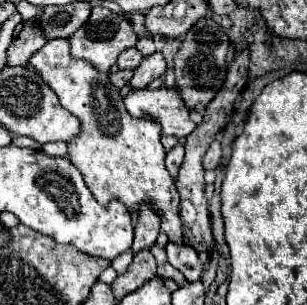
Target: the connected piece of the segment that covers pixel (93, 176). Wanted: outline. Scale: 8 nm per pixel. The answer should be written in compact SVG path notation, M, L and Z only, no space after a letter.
M68 38L48 40L28 64L54 90L62 108L80 120L80 134L68 142L68 158L82 172L90 192L106 204L112 198L122 200L128 208L136 208L140 200L152 200L160 208L162 230L170 242L182 244L180 198L172 176L164 166L166 152L160 142L160 124L150 118L132 118L124 108L120 88L110 82L108 72L98 72L90 62L76 60L70 54Z

